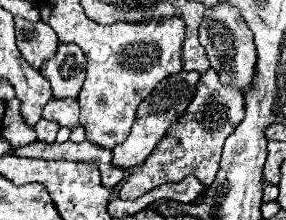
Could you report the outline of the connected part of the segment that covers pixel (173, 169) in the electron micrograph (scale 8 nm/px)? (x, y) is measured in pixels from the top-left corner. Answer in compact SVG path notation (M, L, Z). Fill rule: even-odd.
M213 69L201 73L195 97L189 103L185 115L181 115L181 119L169 127L165 139L157 143L157 151L153 151L153 155L149 155L149 159L145 159L141 167L133 169L133 173L123 181L119 197L137 199L149 193L153 187L163 183L179 183L187 175L195 175L203 185L211 185L219 171L223 143L227 135L233 133L235 127L243 121L243 109L243 95L237 91L237 87L225 87Z

